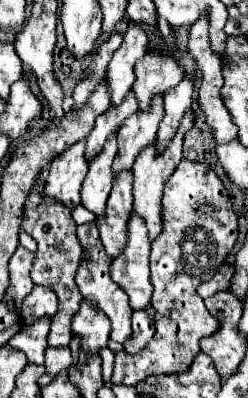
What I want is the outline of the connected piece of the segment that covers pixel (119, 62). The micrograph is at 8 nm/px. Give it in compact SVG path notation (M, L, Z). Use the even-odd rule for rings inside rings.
M134 24L126 30L122 46L114 52L110 64L108 64L108 86L112 90L112 104L120 104L124 100L124 94L132 88L136 74L134 64L138 58L142 58L148 50L148 34L142 26Z

